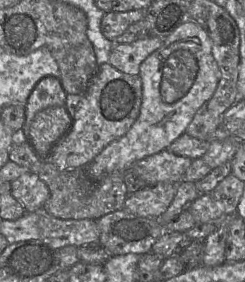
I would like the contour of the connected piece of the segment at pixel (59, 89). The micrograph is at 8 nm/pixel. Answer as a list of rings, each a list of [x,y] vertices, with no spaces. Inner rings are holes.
[[[46,76],[42,78],[33,88],[29,95],[25,107],[25,122],[22,126],[22,136],[24,143],[33,150],[29,128],[35,114],[47,107],[64,106],[67,93],[64,91],[59,78]]]

